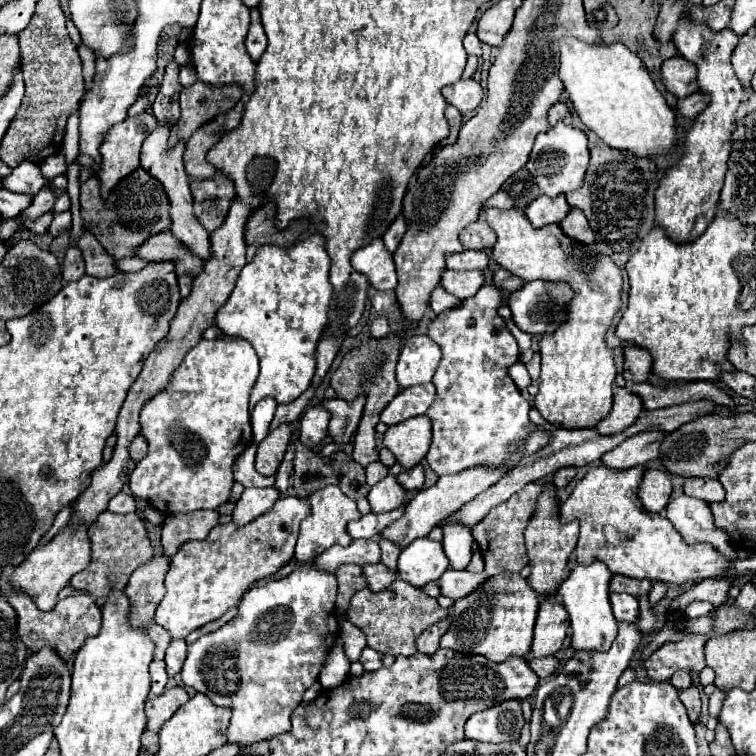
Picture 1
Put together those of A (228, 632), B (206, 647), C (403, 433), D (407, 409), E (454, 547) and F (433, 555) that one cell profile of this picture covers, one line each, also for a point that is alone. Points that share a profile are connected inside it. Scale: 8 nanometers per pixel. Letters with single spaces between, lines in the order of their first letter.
A B
C
D
E
F

